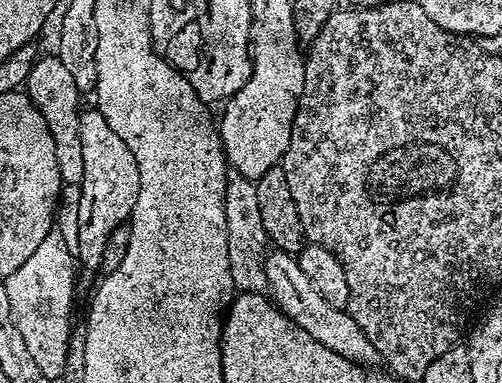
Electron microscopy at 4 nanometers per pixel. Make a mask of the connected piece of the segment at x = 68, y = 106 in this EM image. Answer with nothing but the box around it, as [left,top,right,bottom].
[24,53,83,184]

